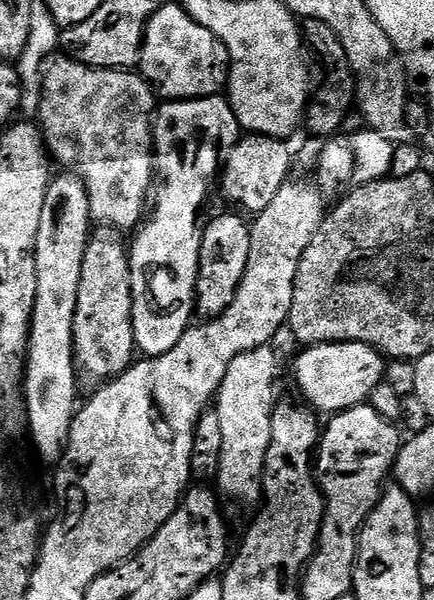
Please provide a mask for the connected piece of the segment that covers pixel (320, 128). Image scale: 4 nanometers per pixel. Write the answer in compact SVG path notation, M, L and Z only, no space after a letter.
M308 18L302 23L303 40L308 51L311 50L323 61L323 87L312 93L311 101L307 103L305 115L306 129L311 129L322 140L331 140L343 126L347 113L352 112L357 99L353 89L353 75L351 65L347 59L347 53L343 47L343 41L337 36L337 32L325 24L325 20Z

